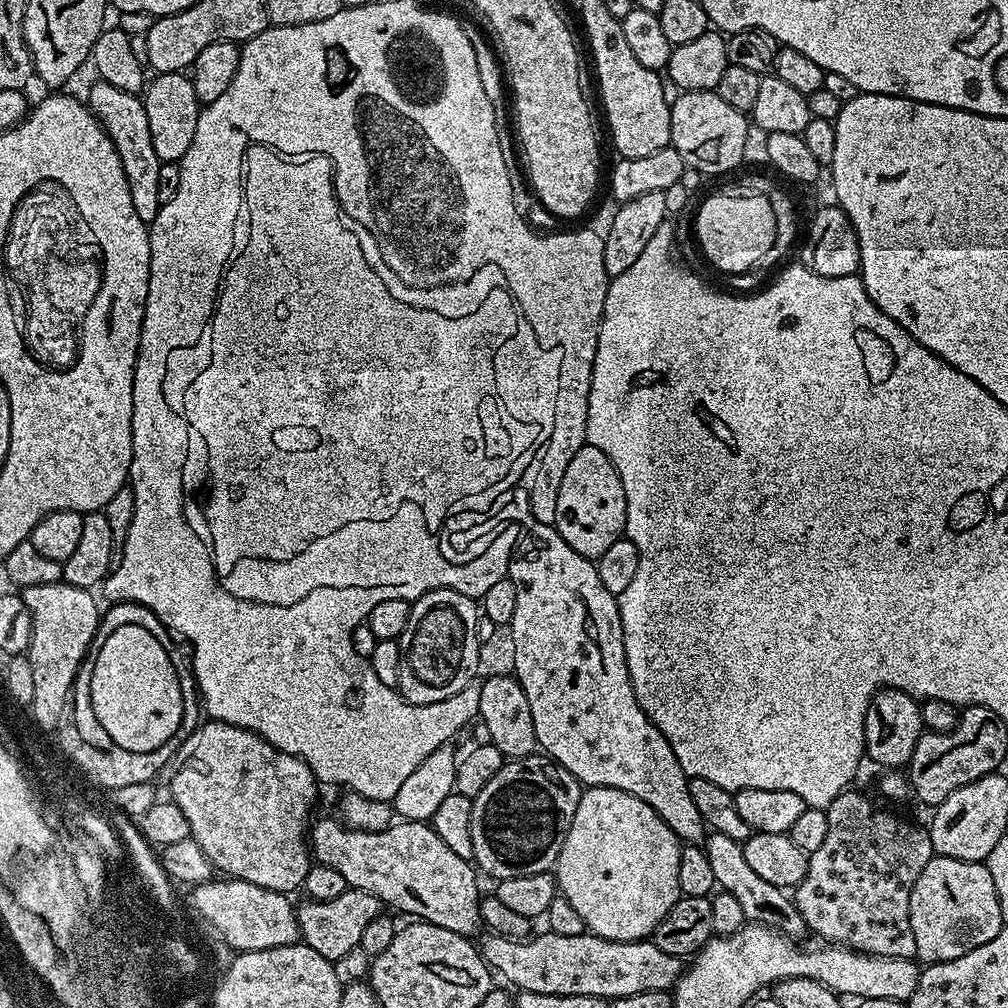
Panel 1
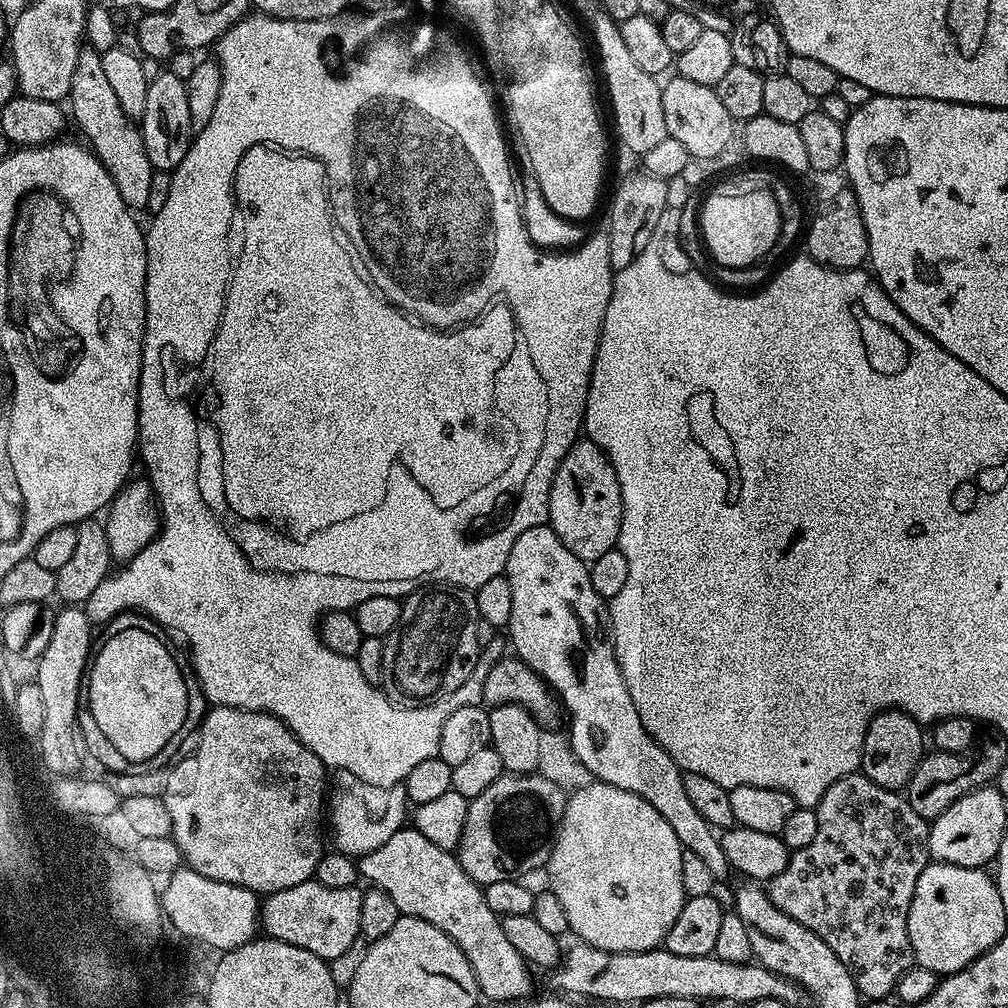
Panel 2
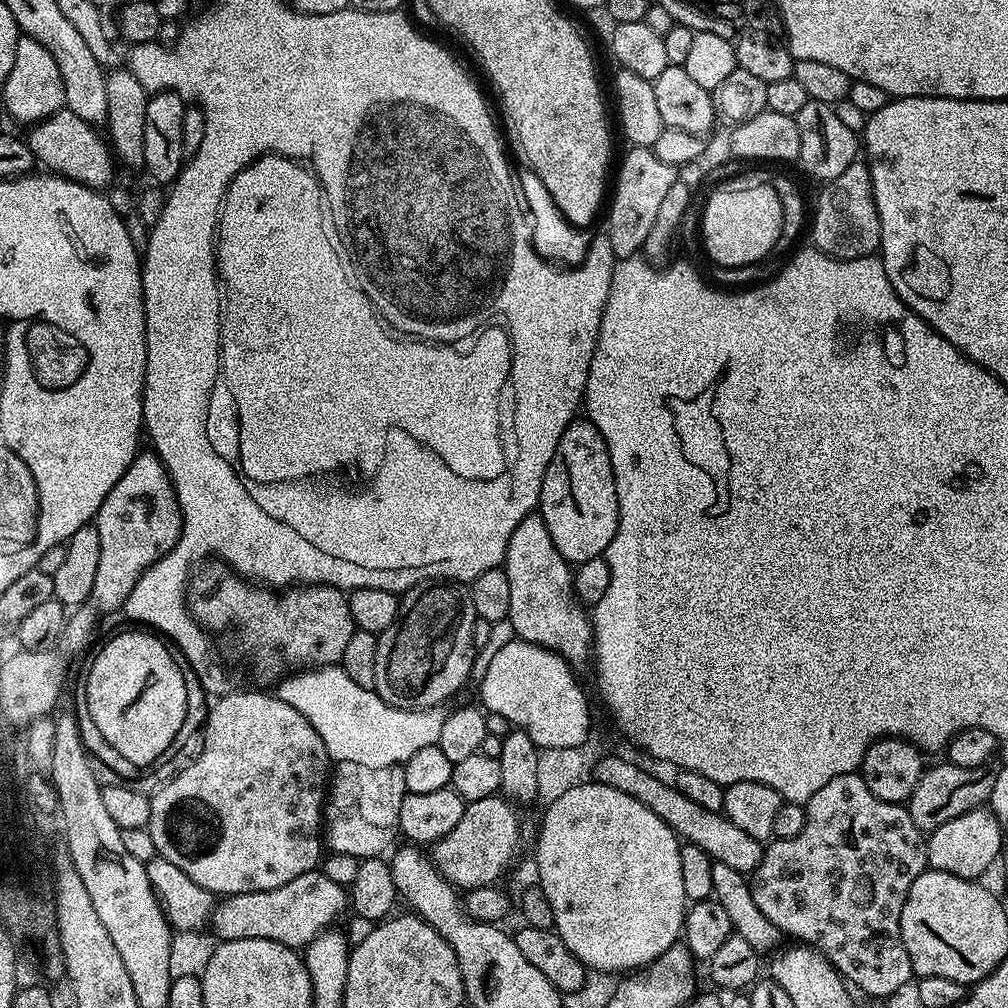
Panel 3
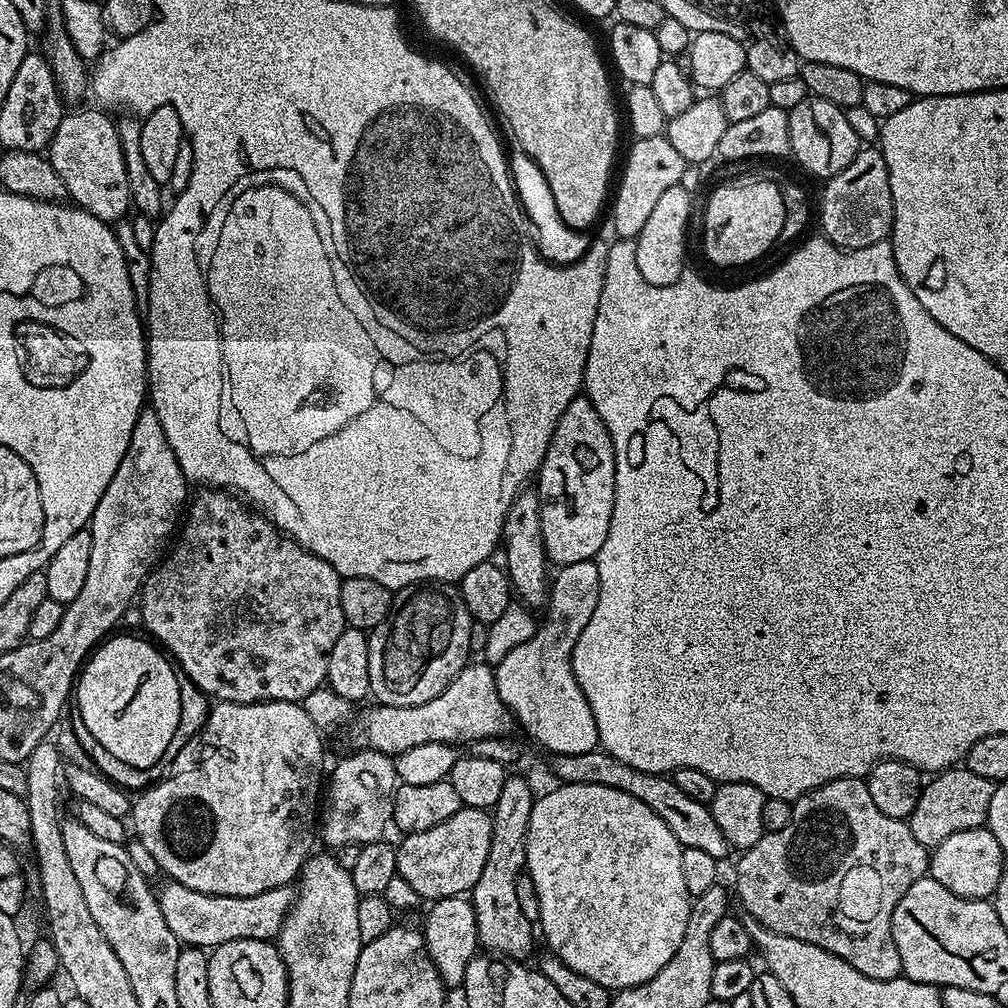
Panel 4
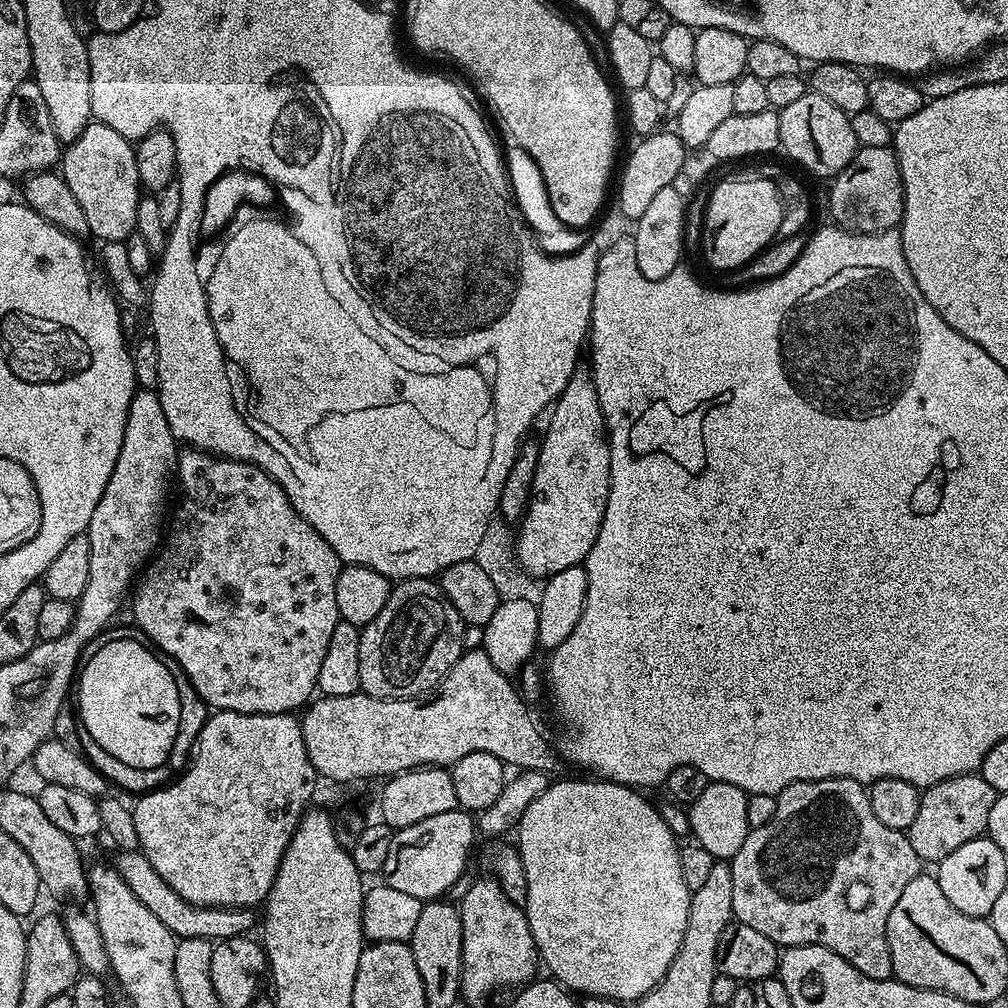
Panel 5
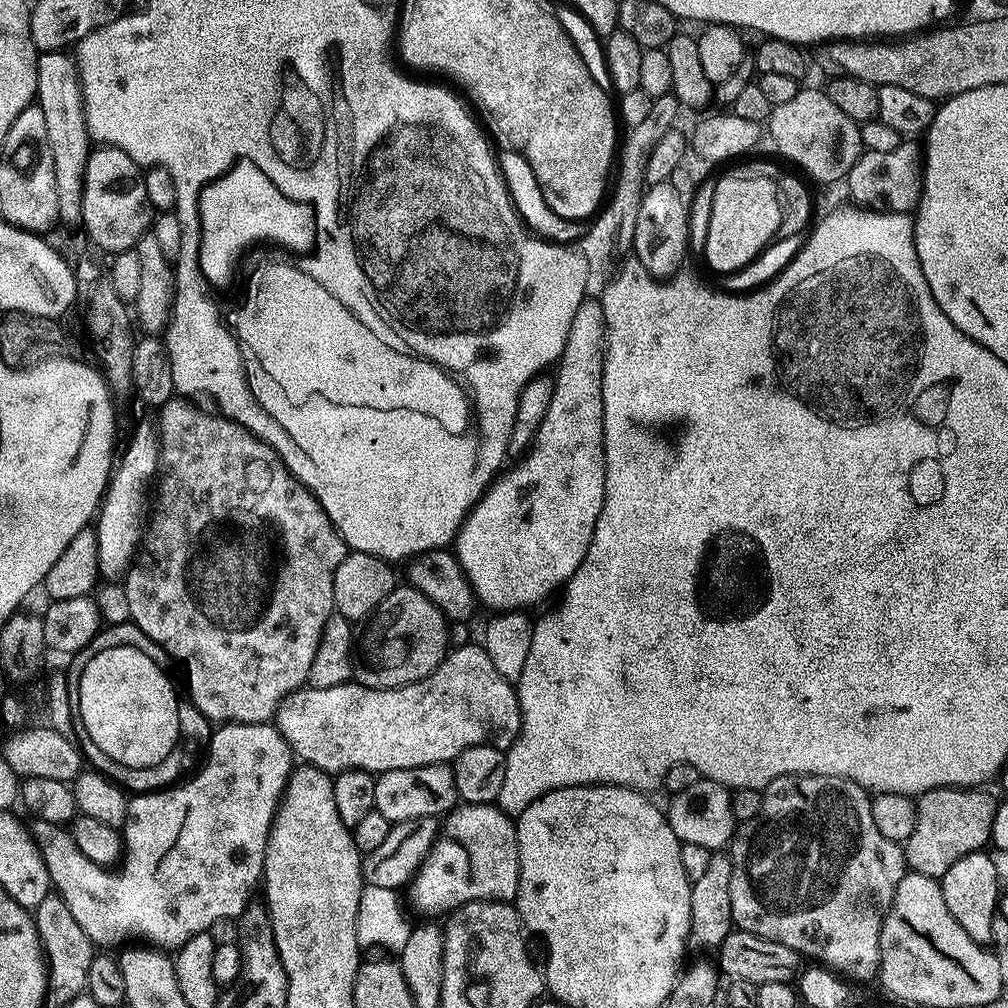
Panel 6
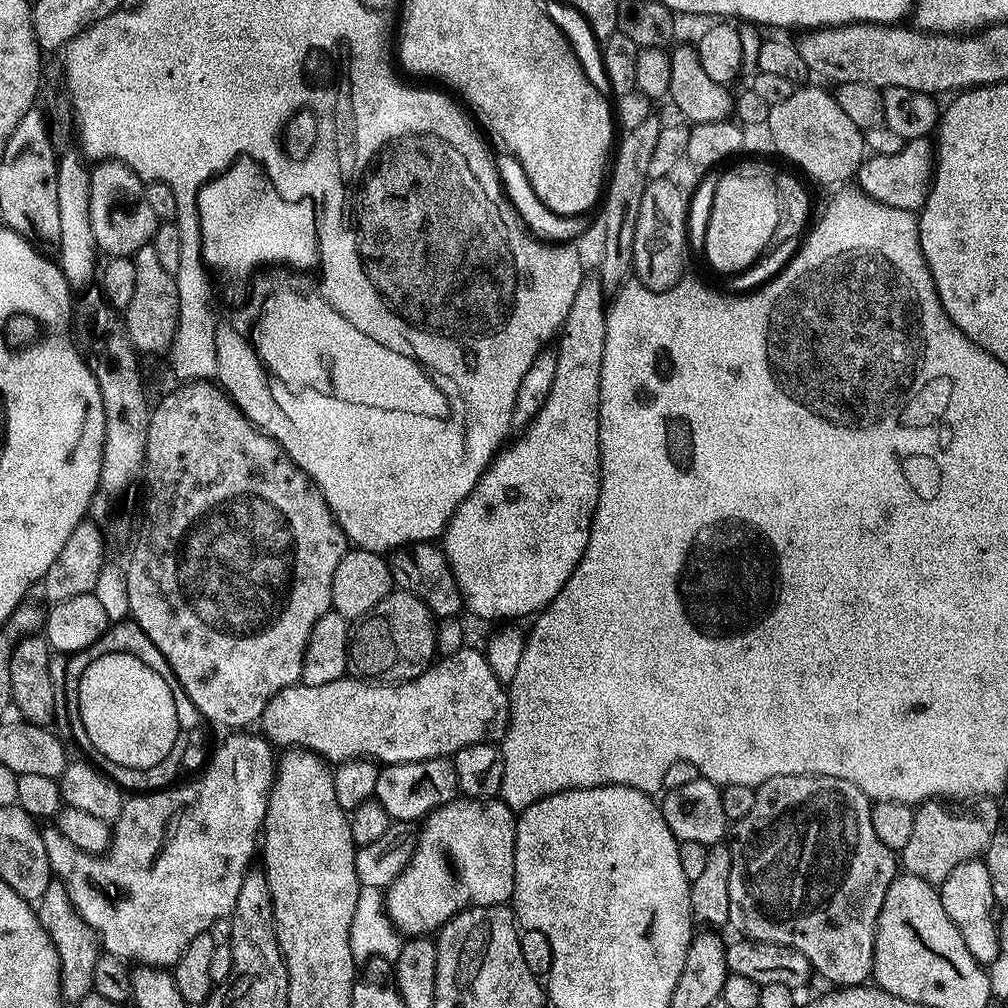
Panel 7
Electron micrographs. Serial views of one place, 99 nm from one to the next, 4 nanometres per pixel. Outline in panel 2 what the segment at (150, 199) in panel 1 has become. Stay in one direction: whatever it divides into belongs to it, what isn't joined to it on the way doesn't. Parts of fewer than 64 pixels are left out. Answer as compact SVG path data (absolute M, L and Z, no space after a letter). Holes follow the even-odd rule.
M81 47L67 99L72 100L72 116L76 119L81 134L85 136L83 139L87 147L100 159L102 166L106 166L110 178L114 178L114 186L118 186L122 202L126 202L126 206L133 210L147 209L150 202L150 178L154 169L150 158L146 158L146 146L139 127L118 103L114 89L102 70L100 53L95 48Z

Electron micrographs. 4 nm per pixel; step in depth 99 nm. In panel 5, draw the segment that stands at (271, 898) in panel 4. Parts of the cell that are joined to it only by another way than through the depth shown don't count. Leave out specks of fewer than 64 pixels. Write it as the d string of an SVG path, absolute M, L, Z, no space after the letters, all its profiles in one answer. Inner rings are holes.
M121 851L117 860L114 860L114 867L134 896L154 914L156 918L172 934L179 939L186 937L206 937L213 941L228 940L232 936L242 936L251 933L252 927L257 927L258 916L251 907L243 908L207 908L205 906L194 906L186 901L154 870L149 860L145 858L143 851L135 852Z

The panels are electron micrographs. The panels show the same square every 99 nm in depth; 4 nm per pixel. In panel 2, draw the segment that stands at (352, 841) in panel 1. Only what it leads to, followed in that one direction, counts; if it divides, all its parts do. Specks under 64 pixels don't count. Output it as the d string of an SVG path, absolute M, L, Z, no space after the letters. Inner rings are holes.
M404 826L396 832L388 842L383 843L372 853L359 857L358 872L369 881L369 885L381 888L398 906L401 916L413 916L430 922L430 926L438 926L442 934L446 934L466 954L466 962L470 962L470 970L474 970L474 978L478 978L481 997L487 1000L522 1000L533 995L532 976L528 961L514 950L514 945L502 934L500 916L486 906L484 889L474 883L462 870L459 859L453 853L442 850L442 846L434 846L415 826Z

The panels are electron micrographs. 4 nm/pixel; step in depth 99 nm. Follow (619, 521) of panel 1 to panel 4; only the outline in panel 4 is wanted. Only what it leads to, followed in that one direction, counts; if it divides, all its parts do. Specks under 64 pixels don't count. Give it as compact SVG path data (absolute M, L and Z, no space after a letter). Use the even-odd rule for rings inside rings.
M587 395L575 396L566 406L558 426L550 438L546 458L540 464L538 473L540 513L542 514L542 542L553 565L570 562L595 560L606 534L610 530L610 514L614 514L614 486L616 485L616 455L610 434L598 414L598 410L588 400Z

